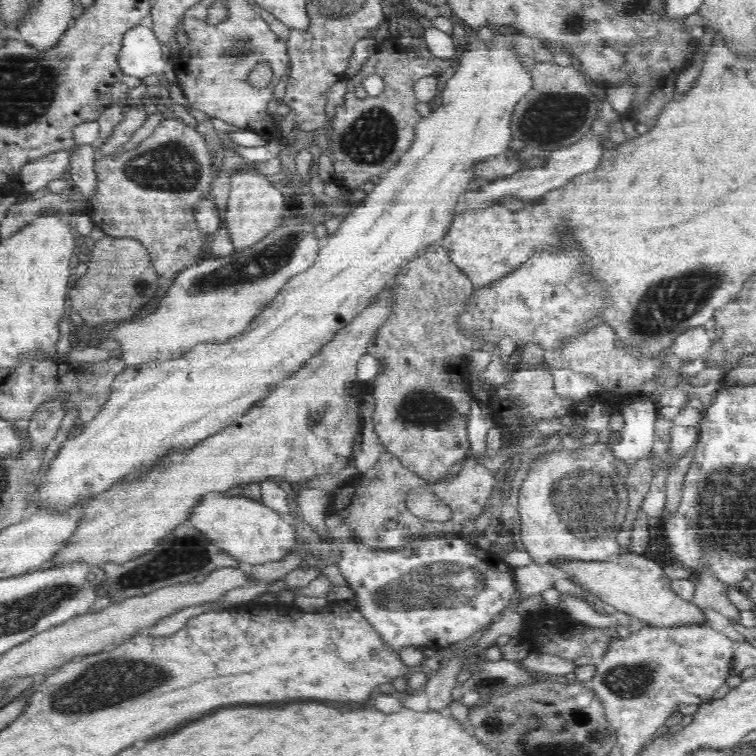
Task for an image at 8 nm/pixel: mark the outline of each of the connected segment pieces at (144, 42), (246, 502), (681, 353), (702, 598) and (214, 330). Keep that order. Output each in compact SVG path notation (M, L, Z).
M134 25L124 34L118 53L118 66L124 75L142 79L151 74L163 74L162 44L153 29Z
M207 492L195 503L186 522L237 561L252 565L280 561L300 547L290 520L250 497Z
M704 326L689 328L677 336L671 350L683 361L693 361L704 357L710 350L711 341Z
M706 569L694 570L694 574L699 578L699 583L692 598L694 604L697 604L700 608L716 610L716 612L726 616L728 620L739 622L740 609L726 597L728 584L718 581L716 575L712 575Z
M304 220L300 224L290 224L286 221L245 251L233 252L231 256L223 258L211 257L208 260L200 260L196 265L184 268L178 277L172 279L172 286L163 297L162 305L159 305L154 313L111 329L103 329L102 336L98 336L99 340L117 340L125 363L138 368L144 361L163 361L182 356L198 343L225 341L235 337L249 327L249 322L278 296L281 288L292 277L306 272L314 265L321 250L320 240L316 238L314 230L315 226L312 226L310 220Z

